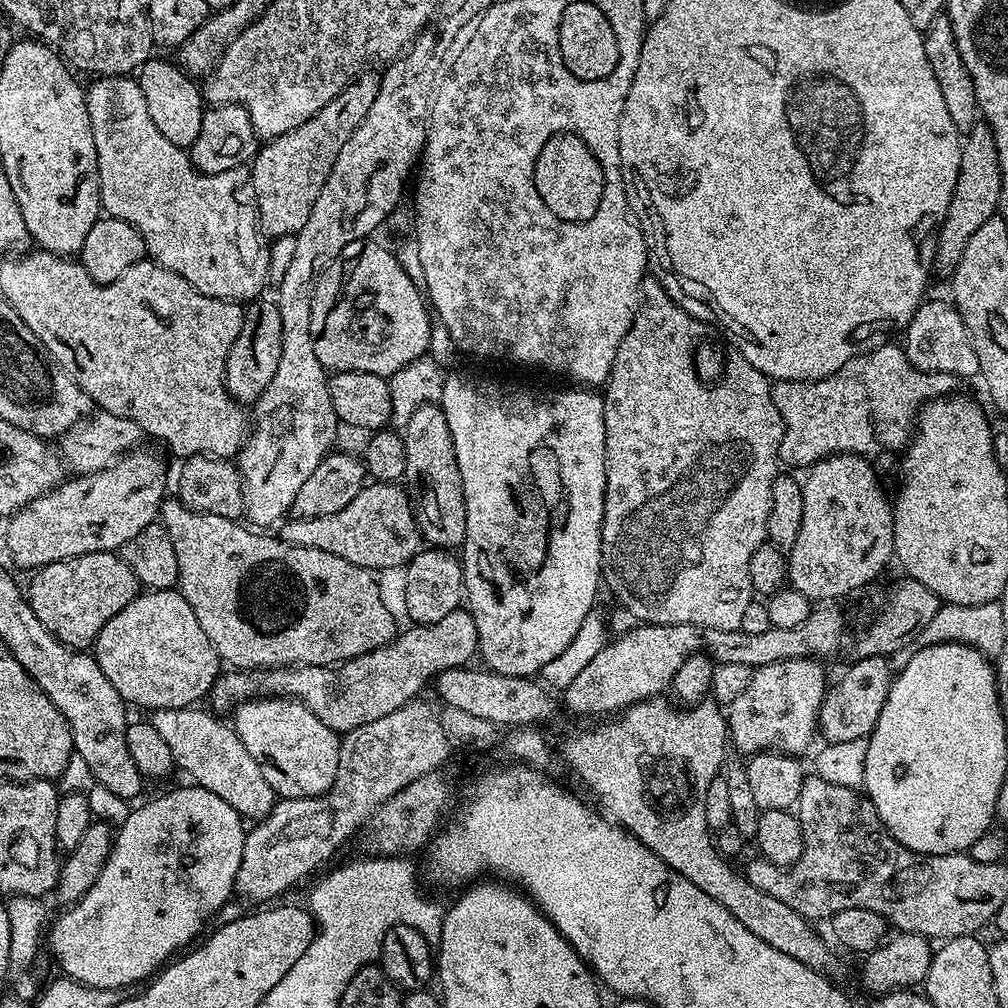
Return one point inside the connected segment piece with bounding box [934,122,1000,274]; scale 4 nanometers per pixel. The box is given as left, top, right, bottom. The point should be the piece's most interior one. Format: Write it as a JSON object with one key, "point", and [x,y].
{"point":[976,198]}

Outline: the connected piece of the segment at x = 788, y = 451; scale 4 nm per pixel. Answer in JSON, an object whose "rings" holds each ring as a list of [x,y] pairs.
{"rings":[[[883,344],[850,358],[850,362],[821,380],[777,380],[772,384],[772,402],[784,423],[778,447],[781,465],[804,470],[836,451],[853,451],[872,458],[875,452],[892,452],[908,442],[918,407],[947,393],[950,378],[944,372],[923,372],[916,368],[901,345],[899,348],[896,344]]]}

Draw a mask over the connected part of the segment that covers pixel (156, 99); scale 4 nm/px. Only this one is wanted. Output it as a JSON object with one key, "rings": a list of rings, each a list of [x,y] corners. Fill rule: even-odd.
{"rings":[[[149,58],[138,69],[138,83],[142,94],[146,98],[146,110],[158,126],[158,130],[170,142],[180,148],[191,149],[194,138],[202,126],[202,118],[206,111],[205,101],[202,99],[201,89],[195,84],[193,77],[185,72],[183,67],[171,64],[168,60]]]}

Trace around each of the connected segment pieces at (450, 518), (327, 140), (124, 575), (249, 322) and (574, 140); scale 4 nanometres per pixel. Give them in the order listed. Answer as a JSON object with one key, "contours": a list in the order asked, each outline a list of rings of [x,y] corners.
{"contours":[[[[427,402],[421,408],[415,408],[412,411],[412,417],[406,421],[403,425],[404,427],[404,440],[402,440],[402,446],[406,450],[406,458],[408,459],[408,468],[411,471],[416,471],[418,475],[420,475],[420,480],[425,484],[428,489],[424,492],[424,516],[422,512],[422,520],[424,520],[428,525],[423,525],[422,528],[422,536],[425,541],[432,541],[436,544],[436,546],[452,546],[448,544],[456,544],[456,546],[463,545],[464,535],[466,534],[466,502],[464,501],[464,487],[462,486],[462,474],[458,468],[458,458],[456,457],[456,450],[454,446],[454,442],[452,441],[452,434],[450,430],[450,426],[448,425],[446,414],[444,413],[443,408],[439,403],[436,402]]],[[[363,72],[353,75],[348,85],[330,103],[322,106],[322,110],[318,110],[313,120],[267,141],[251,161],[250,186],[256,190],[258,224],[261,229],[268,224],[263,231],[269,237],[291,237],[300,232],[302,226],[306,226],[311,207],[322,192],[342,146],[366,118],[374,98],[378,98],[380,76],[377,73]]],[[[91,552],[40,566],[28,588],[26,584],[26,599],[52,636],[73,650],[88,650],[95,645],[102,626],[127,606],[141,588],[140,580],[134,578],[130,566],[116,552]]],[[[257,299],[247,305],[238,338],[234,338],[234,344],[230,346],[228,357],[224,362],[224,386],[228,395],[240,406],[255,405],[262,390],[274,376],[274,370],[278,368],[282,318],[278,314],[275,303],[271,299],[264,299]]],[[[560,124],[560,128],[552,128],[544,136],[540,152],[532,156],[532,192],[536,192],[536,200],[544,204],[544,212],[556,224],[568,224],[571,230],[584,230],[584,224],[592,224],[600,216],[600,208],[604,208],[604,196],[608,196],[608,164],[604,164],[601,152],[596,152],[598,160],[588,156],[580,132],[584,128],[576,128],[576,124]]]]}

